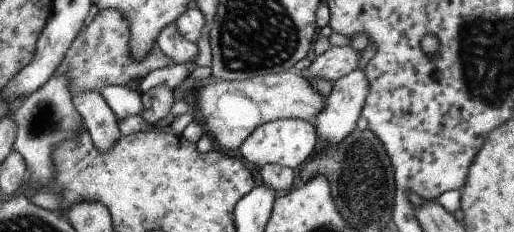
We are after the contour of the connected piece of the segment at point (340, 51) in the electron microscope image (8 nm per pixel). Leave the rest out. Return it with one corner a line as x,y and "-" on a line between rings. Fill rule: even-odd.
350,44
346,46
330,46
322,55
317,56
308,69
300,72
310,81
314,76
322,76
333,83
348,75
358,67
362,52

